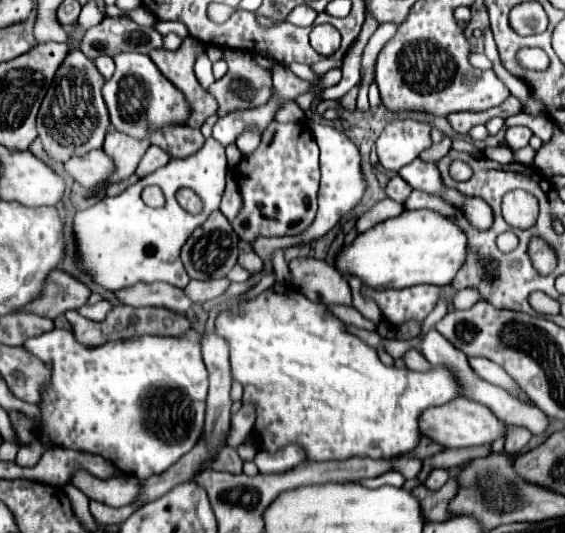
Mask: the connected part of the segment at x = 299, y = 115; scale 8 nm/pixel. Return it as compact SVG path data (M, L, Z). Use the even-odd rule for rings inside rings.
M287 103L285 107L279 109L275 119L279 123L301 123L301 121L305 121L305 111L297 103Z

